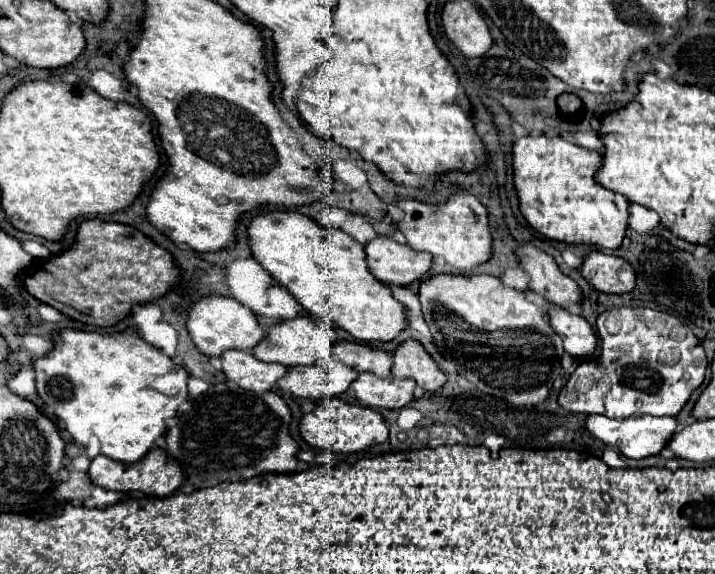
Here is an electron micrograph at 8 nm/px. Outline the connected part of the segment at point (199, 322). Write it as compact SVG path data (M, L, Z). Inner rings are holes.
M218 294L202 296L190 304L186 328L194 346L206 356L220 356L228 348L250 350L264 338L264 330L260 328L252 310L248 310L244 304L240 304L230 296L218 296Z

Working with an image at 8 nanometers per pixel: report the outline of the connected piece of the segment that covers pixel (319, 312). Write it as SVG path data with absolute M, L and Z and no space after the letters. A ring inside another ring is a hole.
M270 210L254 216L246 234L254 260L312 316L334 322L352 338L368 344L392 340L406 328L402 304L392 298L384 282L368 272L364 246L340 228L322 226L300 212Z

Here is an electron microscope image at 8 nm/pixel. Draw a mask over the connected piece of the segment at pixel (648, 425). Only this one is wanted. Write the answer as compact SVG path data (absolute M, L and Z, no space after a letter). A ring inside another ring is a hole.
M592 414L592 416L586 416L586 430L598 440L602 440L606 446L624 454L626 458L640 460L640 458L656 456L662 452L662 448L666 446L666 442L676 430L676 420L672 416L652 416L652 414L634 414L632 418L612 420L600 414Z

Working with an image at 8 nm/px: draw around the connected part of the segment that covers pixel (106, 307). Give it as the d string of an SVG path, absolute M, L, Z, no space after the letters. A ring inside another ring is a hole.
M106 220L80 222L78 240L72 248L50 256L40 268L42 272L30 272L24 278L24 288L30 296L78 322L102 328L122 320L134 304L164 296L178 282L180 274L172 256L142 232Z

